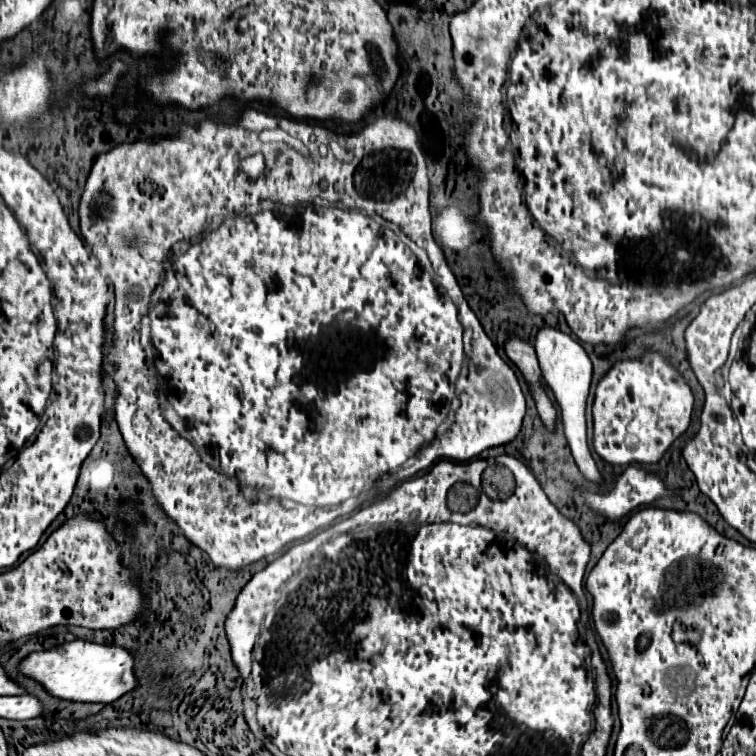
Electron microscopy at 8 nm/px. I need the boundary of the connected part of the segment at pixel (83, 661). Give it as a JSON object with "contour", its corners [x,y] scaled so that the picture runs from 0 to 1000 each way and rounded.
{"contour":[[[93,848],[69,858],[37,864],[24,885],[32,896],[53,903],[69,922],[106,930],[148,930],[180,909],[177,872],[161,856],[143,856],[119,848]]]}

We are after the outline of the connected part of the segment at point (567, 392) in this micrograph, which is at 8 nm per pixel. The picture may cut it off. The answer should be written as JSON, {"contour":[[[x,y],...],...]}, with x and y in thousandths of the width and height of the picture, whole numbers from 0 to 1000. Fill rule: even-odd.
{"contour":[[[717,433],[709,440],[709,470],[714,478],[714,488],[720,496],[722,509],[733,517],[741,538],[743,538],[743,560],[746,560],[746,573],[751,581],[751,589],[757,594],[757,604],[767,620],[767,626],[775,631],[775,636],[796,642],[796,628],[788,620],[788,612],[780,602],[778,586],[775,586],[775,557],[772,557],[772,541],[775,541],[775,525],[780,515],[780,501],[783,501],[783,480],[770,456],[757,448],[754,443],[743,440],[741,435],[733,433]]]}

